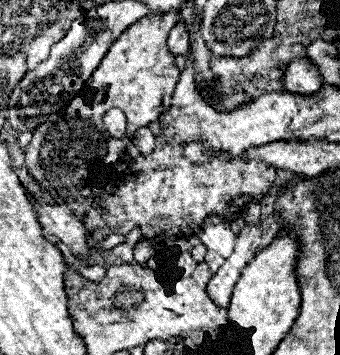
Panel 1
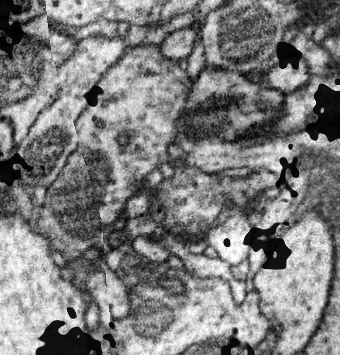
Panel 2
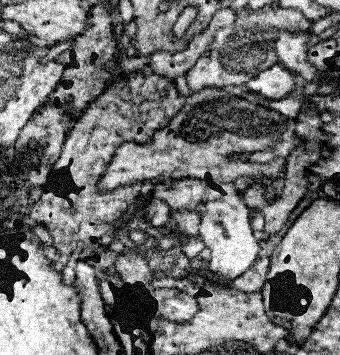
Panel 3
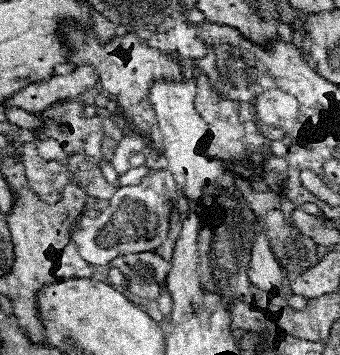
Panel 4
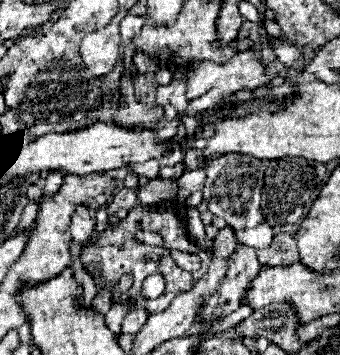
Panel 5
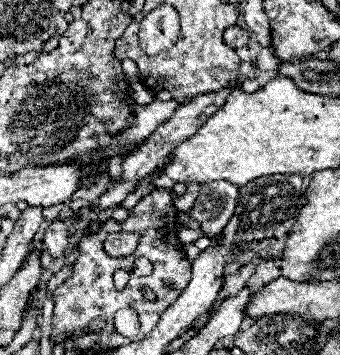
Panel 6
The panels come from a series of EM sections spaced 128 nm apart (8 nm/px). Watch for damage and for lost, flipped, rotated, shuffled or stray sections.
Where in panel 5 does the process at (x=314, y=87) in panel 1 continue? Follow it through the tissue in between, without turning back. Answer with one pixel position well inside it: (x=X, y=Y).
(x=205, y=80)

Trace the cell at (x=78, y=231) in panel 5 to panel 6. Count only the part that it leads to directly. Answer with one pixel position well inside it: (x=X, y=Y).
(x=56, y=238)

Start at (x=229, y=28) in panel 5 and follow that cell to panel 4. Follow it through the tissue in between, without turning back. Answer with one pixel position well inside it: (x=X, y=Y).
(x=323, y=233)

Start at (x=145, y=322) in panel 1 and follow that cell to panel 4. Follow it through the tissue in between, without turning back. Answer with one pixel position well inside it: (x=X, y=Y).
(x=39, y=231)

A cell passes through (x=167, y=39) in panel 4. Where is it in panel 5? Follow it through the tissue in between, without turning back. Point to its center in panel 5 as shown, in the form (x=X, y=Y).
(x=54, y=182)

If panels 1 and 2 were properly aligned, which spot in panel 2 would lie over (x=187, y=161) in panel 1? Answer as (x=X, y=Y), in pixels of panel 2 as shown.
(x=201, y=172)

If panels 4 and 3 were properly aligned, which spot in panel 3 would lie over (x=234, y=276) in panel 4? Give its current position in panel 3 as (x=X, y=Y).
(x=267, y=112)

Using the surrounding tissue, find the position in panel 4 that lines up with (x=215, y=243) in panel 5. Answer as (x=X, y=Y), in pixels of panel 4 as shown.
(x=81, y=202)

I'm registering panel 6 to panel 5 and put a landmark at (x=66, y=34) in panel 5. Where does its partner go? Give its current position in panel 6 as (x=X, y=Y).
(x=65, y=56)

